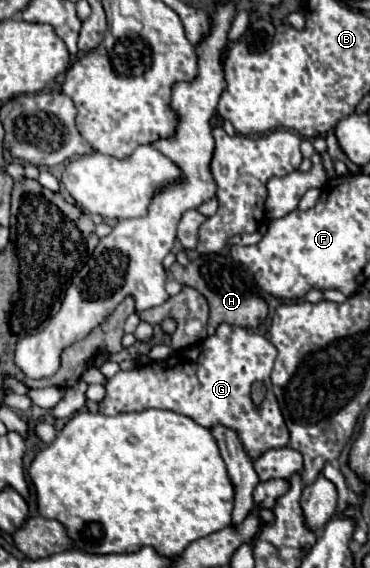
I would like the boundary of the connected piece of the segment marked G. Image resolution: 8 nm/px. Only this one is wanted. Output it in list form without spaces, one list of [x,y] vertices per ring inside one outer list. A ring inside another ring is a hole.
[[[220,324],[212,336],[204,338],[202,342],[198,342],[194,346],[174,352],[168,360],[140,364],[128,372],[120,370],[106,384],[106,398],[100,402],[100,412],[106,416],[116,416],[120,412],[140,412],[144,408],[164,408],[164,410],[184,414],[204,428],[222,424],[226,428],[232,428],[238,434],[248,458],[254,462],[268,450],[284,448],[290,438],[280,406],[270,388],[270,372],[272,372],[274,360],[276,360],[276,348],[264,336],[250,332],[246,328],[240,328],[240,326]],[[254,382],[262,382],[266,386],[266,398],[262,400],[260,406],[256,406],[250,398],[250,386]]]

